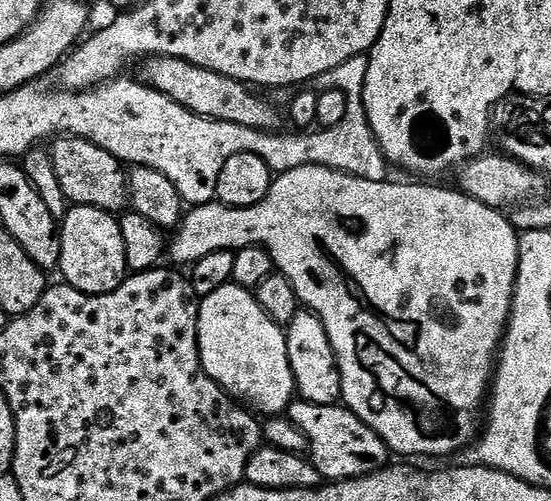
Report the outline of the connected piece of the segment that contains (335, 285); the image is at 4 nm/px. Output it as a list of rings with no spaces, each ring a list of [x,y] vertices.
[[[305,164],[301,168],[293,168],[292,171],[274,176],[269,193],[265,193],[265,197],[261,201],[257,201],[257,205],[249,205],[248,207],[227,207],[224,203],[214,201],[212,203],[192,206],[190,210],[184,214],[179,220],[179,226],[174,232],[175,240],[169,243],[169,259],[175,263],[184,263],[190,265],[201,261],[201,257],[209,257],[209,253],[214,251],[239,251],[243,247],[263,247],[268,253],[271,260],[275,262],[275,271],[287,278],[289,285],[293,285],[293,289],[297,293],[300,304],[306,310],[311,311],[321,321],[321,325],[325,329],[325,333],[329,337],[329,345],[333,345],[333,353],[336,357],[336,365],[340,371],[340,393],[342,402],[348,411],[354,413],[361,421],[365,421],[365,425],[369,425],[369,429],[373,433],[377,433],[377,437],[381,437],[381,441],[386,445],[388,452],[399,455],[451,455],[454,451],[462,452],[480,434],[481,419],[479,423],[479,406],[484,406],[485,396],[488,394],[489,388],[493,382],[493,372],[497,366],[497,352],[503,341],[503,332],[507,329],[507,322],[511,316],[511,302],[515,296],[515,282],[517,281],[517,273],[519,272],[519,237],[520,232],[516,231],[511,223],[510,218],[502,210],[485,205],[481,201],[477,201],[473,197],[464,195],[458,189],[450,191],[447,187],[430,187],[427,181],[411,181],[415,183],[387,183],[383,179],[363,180],[361,177],[347,175],[345,172],[335,171],[333,168],[318,167],[313,164]]]

